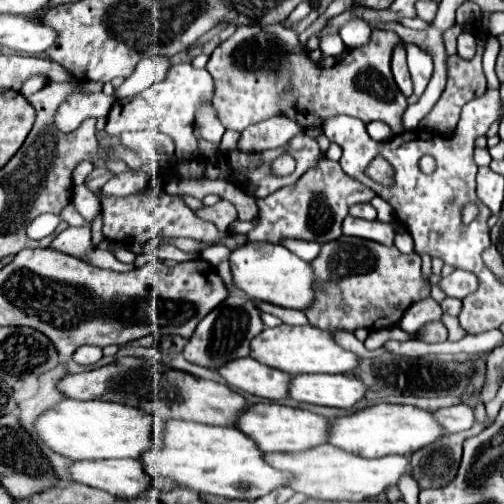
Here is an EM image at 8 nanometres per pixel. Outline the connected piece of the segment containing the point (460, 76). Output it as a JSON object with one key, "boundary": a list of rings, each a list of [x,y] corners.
{"boundary":[[[478,39],[477,52],[473,59],[462,59],[462,57],[458,57],[458,55],[450,55],[450,57],[448,57],[446,89],[444,89],[442,97],[438,99],[438,103],[432,107],[432,111],[420,121],[419,129],[438,133],[438,131],[452,129],[452,127],[458,125],[462,107],[464,107],[468,101],[472,101],[472,99],[476,97],[476,91],[478,91],[480,87],[486,87],[486,79],[484,79],[484,71],[482,67],[482,54],[485,44],[486,39]]]}

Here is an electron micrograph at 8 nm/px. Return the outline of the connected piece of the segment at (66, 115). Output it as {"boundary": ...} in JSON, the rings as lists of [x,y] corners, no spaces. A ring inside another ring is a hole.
{"boundary":[[[76,91],[68,95],[62,105],[59,106],[55,114],[55,126],[62,133],[72,133],[76,131],[82,121],[88,117],[106,117],[110,107],[114,103],[114,97],[106,97],[102,91],[100,93],[88,93],[88,91]]]}

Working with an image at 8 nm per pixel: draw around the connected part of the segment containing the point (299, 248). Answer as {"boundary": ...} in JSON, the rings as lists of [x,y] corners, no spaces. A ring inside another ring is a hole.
{"boundary":[[[284,241],[282,243],[284,247],[288,247],[292,253],[296,253],[298,257],[302,257],[304,261],[308,261],[308,263],[312,263],[316,257],[318,257],[318,253],[320,253],[320,245],[314,245],[314,243],[310,243],[310,241]]]}

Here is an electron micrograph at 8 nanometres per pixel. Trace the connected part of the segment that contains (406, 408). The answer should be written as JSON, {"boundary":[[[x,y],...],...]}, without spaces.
{"boundary":[[[370,405],[348,417],[332,421],[330,441],[332,445],[356,453],[360,457],[384,457],[384,455],[412,455],[446,437],[444,427],[436,421],[432,411],[414,405]]]}

